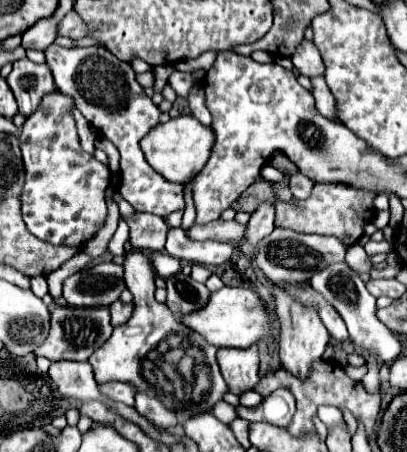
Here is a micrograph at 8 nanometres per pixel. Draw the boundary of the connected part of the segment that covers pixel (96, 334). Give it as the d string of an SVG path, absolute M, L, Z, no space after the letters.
M57 306L51 310L51 328L45 342L35 350L35 356L49 360L79 360L85 362L113 332L109 308L69 308Z

